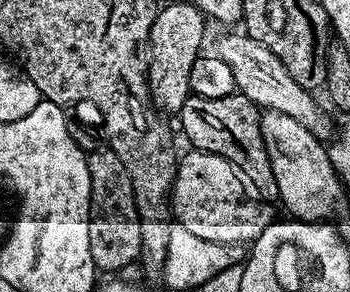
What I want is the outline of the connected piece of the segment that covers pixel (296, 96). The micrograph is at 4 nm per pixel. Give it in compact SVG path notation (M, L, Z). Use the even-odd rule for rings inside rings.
M236 30L229 32L232 33L221 38L220 45L214 48L214 52L222 58L222 62L230 66L230 74L234 74L236 92L250 98L259 109L281 112L294 118L294 122L302 122L302 126L306 126L306 130L310 130L314 135L321 138L327 138L328 135L331 137L334 127L332 128L331 122L328 121L327 114L316 105L316 100L312 97L315 95L309 89L298 86L298 82L290 78L290 70L286 70L286 66L282 66L275 54L266 50L266 46L262 46L262 42L239 31L236 33Z

